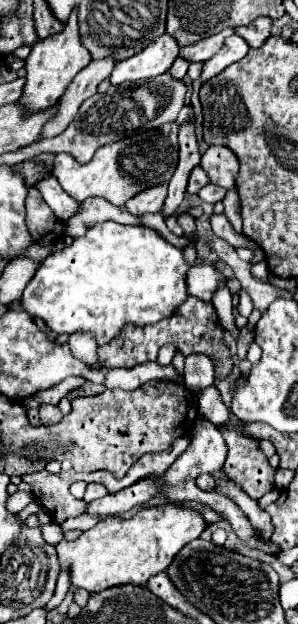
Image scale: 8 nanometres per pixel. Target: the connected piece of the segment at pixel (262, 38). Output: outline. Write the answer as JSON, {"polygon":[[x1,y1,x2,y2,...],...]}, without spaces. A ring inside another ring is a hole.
{"polygon":[[256,18,256,22,248,26,236,28,236,34,242,36,252,48,260,48,268,38,270,38,270,28,272,28,272,18]]}

